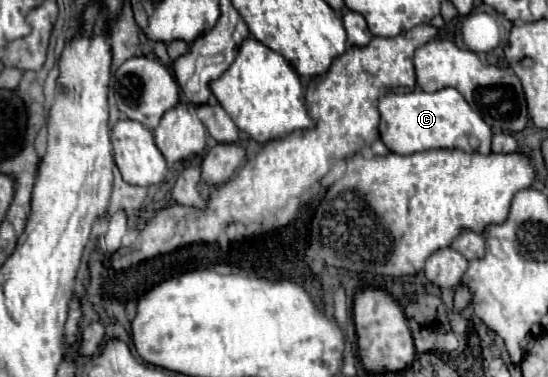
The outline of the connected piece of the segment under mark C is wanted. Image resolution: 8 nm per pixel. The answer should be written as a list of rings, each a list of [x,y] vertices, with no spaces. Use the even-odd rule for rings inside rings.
[[[442,88],[438,92],[414,90],[408,94],[388,92],[378,100],[380,138],[388,150],[396,154],[414,154],[430,148],[464,148],[468,152],[490,152],[490,126],[478,116],[456,88]]]

